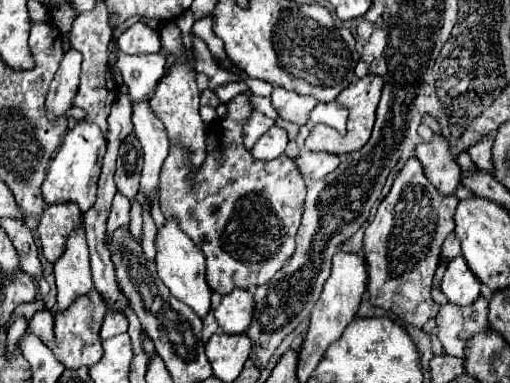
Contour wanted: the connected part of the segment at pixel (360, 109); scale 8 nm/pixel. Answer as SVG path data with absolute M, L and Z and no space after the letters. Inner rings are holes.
M366 75L364 79L350 83L336 99L340 105L344 105L350 111L346 131L338 133L330 125L322 125L322 123L314 125L306 139L306 147L310 151L326 151L332 155L344 155L344 153L354 153L354 151L362 149L366 145L366 141L370 139L370 133L374 127L374 117L376 117L376 107L378 107L380 95L382 95L382 87L384 87L384 83L382 83L382 77L378 77L378 75Z

